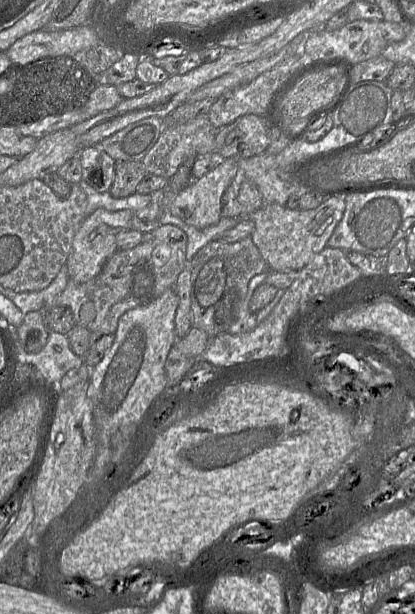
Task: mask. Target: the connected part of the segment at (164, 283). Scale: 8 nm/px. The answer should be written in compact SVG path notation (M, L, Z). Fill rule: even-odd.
M133 215L131 229L143 233L140 244L128 250L117 250L106 262L100 274L86 283L69 279L64 291L51 306L67 307L73 313L76 325L90 332L115 334L121 316L127 311L149 304L167 289L173 288L179 274L187 267L187 235L177 226L160 225Z

